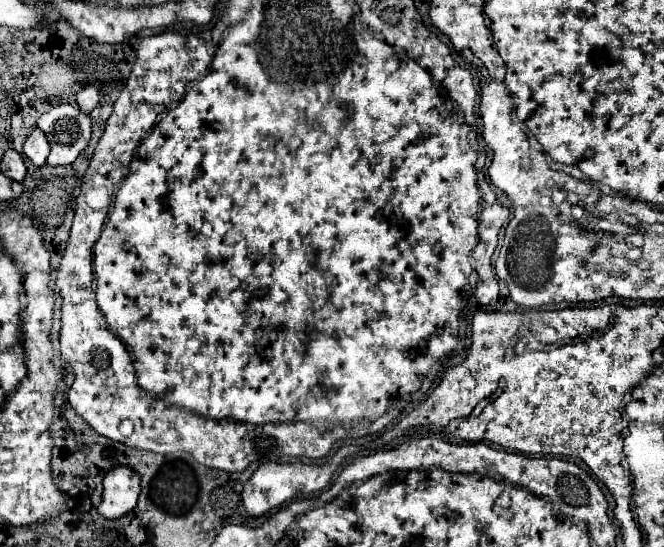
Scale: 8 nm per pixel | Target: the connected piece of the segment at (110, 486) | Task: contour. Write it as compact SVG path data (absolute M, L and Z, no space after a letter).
M118 466L104 476L104 496L98 514L108 520L118 520L128 514L140 494L140 476L128 466Z

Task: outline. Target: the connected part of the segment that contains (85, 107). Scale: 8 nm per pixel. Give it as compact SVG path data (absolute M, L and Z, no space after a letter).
M80 90L76 94L76 102L84 114L90 114L98 106L98 92L96 90Z

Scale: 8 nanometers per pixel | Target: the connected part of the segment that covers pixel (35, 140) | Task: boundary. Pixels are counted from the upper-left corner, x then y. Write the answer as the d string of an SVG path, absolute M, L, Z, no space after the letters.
M34 128L34 132L24 142L24 154L34 166L44 166L46 158L50 154L50 144L40 128Z

